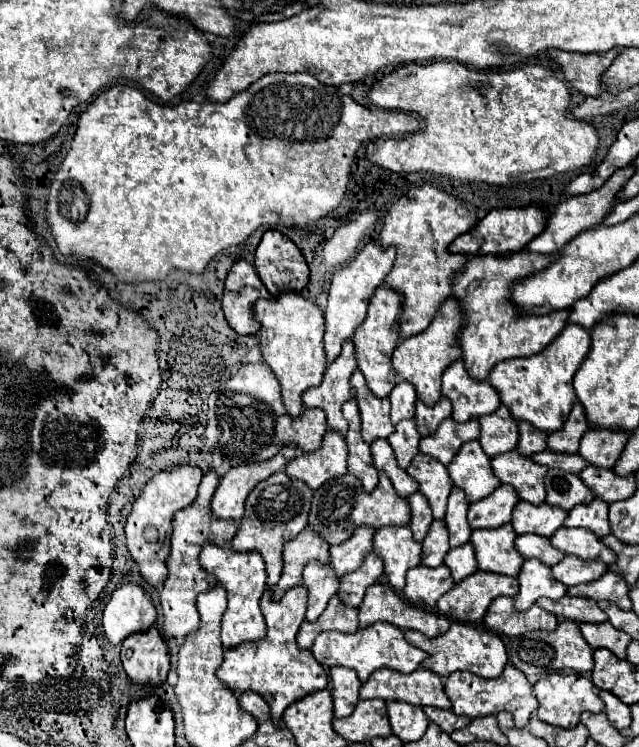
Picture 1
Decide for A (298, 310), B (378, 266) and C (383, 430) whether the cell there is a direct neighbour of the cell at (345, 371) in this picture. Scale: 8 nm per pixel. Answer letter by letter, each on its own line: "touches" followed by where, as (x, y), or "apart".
A: touches (312, 386)
B: touches (340, 350)
C: touches (352, 384)

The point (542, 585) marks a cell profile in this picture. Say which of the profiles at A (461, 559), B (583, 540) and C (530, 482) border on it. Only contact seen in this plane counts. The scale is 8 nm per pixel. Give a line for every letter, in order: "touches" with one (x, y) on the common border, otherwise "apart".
A: apart
B: apart
C: apart

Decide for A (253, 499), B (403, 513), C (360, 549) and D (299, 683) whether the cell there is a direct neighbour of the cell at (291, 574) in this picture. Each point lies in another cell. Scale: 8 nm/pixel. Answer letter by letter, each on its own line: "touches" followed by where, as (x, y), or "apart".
A: touches (282, 553)
B: touches (319, 533)
C: touches (329, 554)
D: touches (283, 593)

